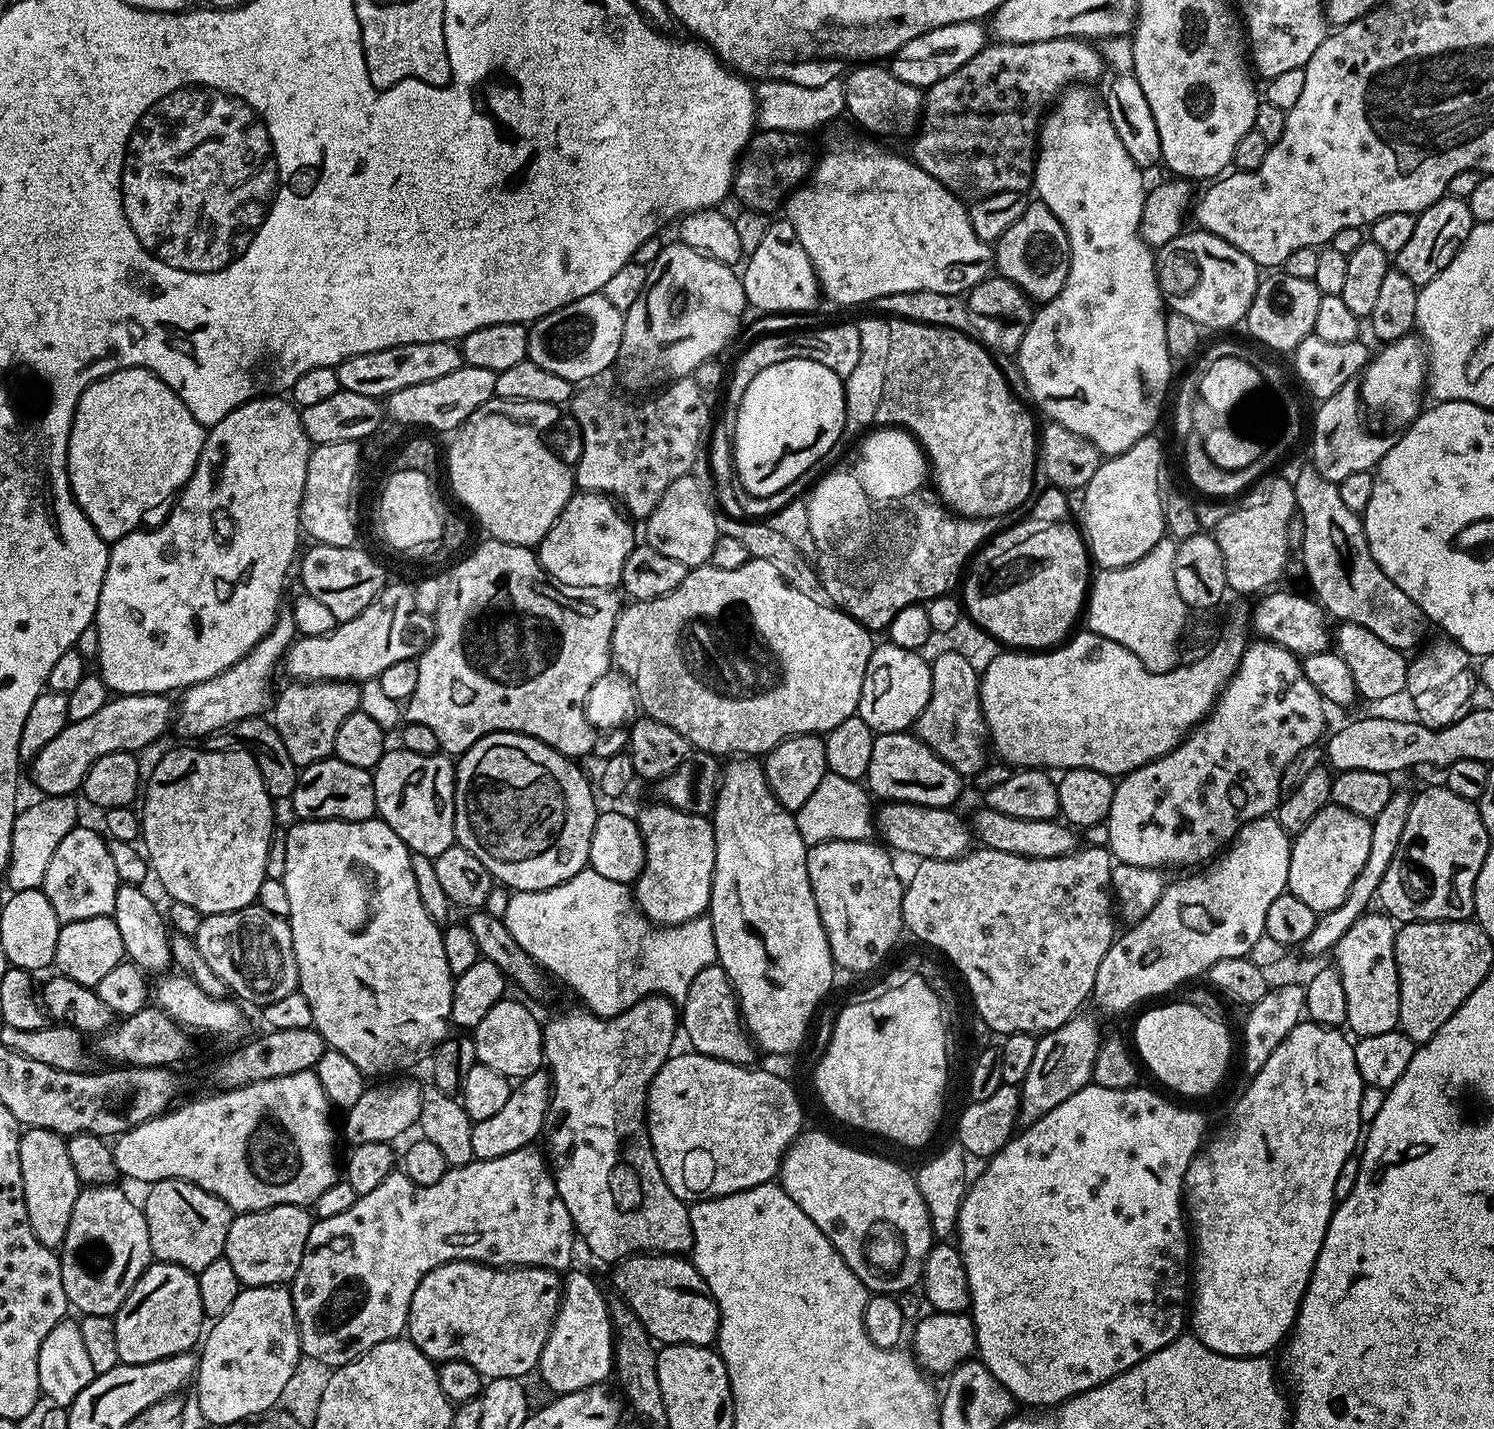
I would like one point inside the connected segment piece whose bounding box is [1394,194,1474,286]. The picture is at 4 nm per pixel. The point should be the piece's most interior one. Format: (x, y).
(1439, 229)

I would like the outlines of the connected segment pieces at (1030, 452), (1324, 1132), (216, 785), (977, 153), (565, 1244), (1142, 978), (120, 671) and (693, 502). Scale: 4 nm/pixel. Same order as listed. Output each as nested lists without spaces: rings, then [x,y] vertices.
[[[888,320],[890,326],[890,354],[886,361],[886,386],[882,386],[882,402],[878,402],[876,424],[880,426],[895,426],[907,429],[923,448],[924,455],[930,465],[930,476],[936,479],[936,488],[940,491],[939,499],[953,513],[964,518],[983,518],[985,516],[1007,517],[1024,499],[1033,495],[1032,479],[1038,476],[1038,424],[1032,421],[1032,416],[1023,408],[1021,397],[1016,396],[1000,372],[1000,365],[994,359],[993,353],[979,339],[964,336],[953,328],[943,328],[933,324],[919,324],[913,320]]]
[[[1301,1022],[1298,1026],[1294,1026],[1294,1030],[1290,1030],[1290,1034],[1286,1034],[1286,1038],[1282,1038],[1282,1042],[1278,1042],[1278,1050],[1274,1050],[1274,1054],[1270,1054],[1270,1058],[1266,1058],[1266,1066],[1262,1066],[1262,1070],[1258,1070],[1251,1077],[1252,1080],[1248,1084],[1248,1089],[1240,1096],[1240,1101],[1236,1104],[1236,1113],[1228,1120],[1228,1125],[1217,1134],[1216,1137],[1209,1139],[1207,1143],[1201,1147],[1196,1153],[1196,1157],[1190,1162],[1190,1166],[1184,1175],[1184,1187],[1186,1191],[1183,1193],[1182,1200],[1186,1205],[1186,1220],[1190,1225],[1190,1236],[1194,1241],[1194,1299],[1190,1304],[1190,1332],[1203,1342],[1211,1352],[1217,1352],[1223,1356],[1268,1356],[1272,1351],[1279,1349],[1285,1343],[1286,1337],[1291,1333],[1292,1326],[1296,1322],[1296,1315],[1300,1309],[1300,1303],[1304,1297],[1304,1292],[1308,1288],[1308,1283],[1312,1277],[1314,1270],[1314,1262],[1318,1258],[1318,1254],[1322,1250],[1322,1242],[1326,1238],[1326,1230],[1328,1223],[1332,1217],[1332,1209],[1337,1203],[1334,1198],[1334,1182],[1338,1182],[1338,1174],[1342,1174],[1342,1166],[1346,1162],[1346,1158],[1353,1155],[1357,1151],[1358,1145],[1362,1140],[1362,1125],[1360,1122],[1360,1107],[1362,1106],[1362,1090],[1366,1087],[1362,1074],[1358,1074],[1358,1062],[1354,1062],[1354,1044],[1350,1039],[1340,1033],[1339,1027],[1327,1028],[1324,1024],[1314,1024],[1311,1022]]]
[[[176,748],[168,752],[152,768],[152,773],[147,773],[146,783],[142,788],[142,800],[144,796],[144,808],[140,812],[140,831],[142,833],[142,848],[148,858],[150,872],[153,877],[160,879],[160,884],[169,892],[169,897],[178,902],[186,902],[186,906],[194,906],[204,916],[213,916],[223,912],[242,910],[246,906],[256,903],[258,886],[266,878],[266,854],[270,850],[272,833],[272,804],[274,798],[266,790],[262,782],[262,774],[254,762],[254,758],[243,750],[205,750],[200,748]]]
[[[1080,38],[1051,40],[1050,42],[1026,42],[1025,44],[989,43],[978,54],[974,54],[974,58],[970,58],[970,62],[966,62],[966,66],[958,66],[958,70],[954,70],[954,74],[946,74],[946,78],[934,82],[932,87],[924,92],[924,111],[920,118],[918,131],[911,141],[911,143],[913,142],[912,152],[910,151],[911,159],[915,160],[916,165],[922,170],[926,170],[926,174],[938,178],[938,182],[942,182],[942,186],[946,186],[946,190],[950,190],[965,202],[981,200],[990,194],[1002,194],[1003,192],[1027,193],[1034,184],[1038,133],[1050,105],[1065,88],[1081,82],[1096,82],[1092,80],[1098,79],[1103,72],[1106,72],[1105,61],[1101,53],[1095,47],[1092,49],[1088,44],[1091,43]]]
[[[529,1146],[522,1150],[514,1150],[514,1154],[502,1154],[502,1158],[490,1158],[489,1160],[473,1158],[472,1161],[463,1164],[460,1168],[449,1167],[447,1174],[438,1178],[438,1182],[434,1182],[434,1186],[418,1186],[414,1182],[410,1182],[410,1178],[405,1176],[403,1171],[393,1170],[386,1178],[386,1182],[382,1182],[377,1188],[370,1190],[370,1194],[357,1196],[354,1206],[350,1206],[350,1210],[345,1210],[343,1214],[334,1214],[334,1218],[316,1220],[310,1230],[310,1238],[306,1238],[302,1266],[298,1266],[298,1274],[290,1281],[301,1353],[310,1358],[316,1358],[329,1366],[339,1366],[349,1364],[351,1360],[355,1360],[366,1350],[370,1350],[382,1342],[397,1339],[407,1329],[410,1302],[414,1298],[414,1290],[418,1290],[418,1282],[422,1282],[422,1278],[430,1270],[448,1264],[451,1260],[475,1260],[477,1264],[490,1264],[493,1268],[513,1266],[550,1268],[557,1274],[571,1269],[573,1267],[572,1247],[578,1244],[576,1230],[572,1227],[570,1214],[558,1194],[556,1181],[550,1171],[550,1164],[545,1153],[543,1151],[541,1151],[542,1153],[535,1152],[534,1149],[535,1147]]]
[[[1269,814],[1266,816],[1259,816],[1258,818],[1254,818],[1250,822],[1246,822],[1239,830],[1238,834],[1236,835],[1235,840],[1232,841],[1231,844],[1227,845],[1213,859],[1211,862],[1205,863],[1203,867],[1201,867],[1199,870],[1193,871],[1196,872],[1193,874],[1193,876],[1188,876],[1185,878],[1185,880],[1180,880],[1177,882],[1177,884],[1169,883],[1167,887],[1165,887],[1164,893],[1162,894],[1162,898],[1158,898],[1158,902],[1154,906],[1154,910],[1150,910],[1148,913],[1146,913],[1145,916],[1140,919],[1140,921],[1134,925],[1131,925],[1127,930],[1129,932],[1124,932],[1115,937],[1113,939],[1112,945],[1110,946],[1110,950],[1106,953],[1106,955],[1102,958],[1102,966],[1098,966],[1098,978],[1094,982],[1094,986],[1092,987],[1092,994],[1090,997],[1091,1003],[1096,1003],[1098,1007],[1105,1008],[1108,1012],[1128,1012],[1131,1010],[1132,1007],[1135,1006],[1135,1004],[1143,1005],[1145,1002],[1143,1000],[1148,1000],[1151,998],[1151,996],[1164,996],[1167,994],[1167,992],[1172,992],[1175,990],[1176,987],[1179,986],[1180,983],[1183,982],[1183,980],[1192,980],[1195,978],[1195,976],[1203,977],[1205,973],[1207,973],[1208,969],[1212,968],[1214,966],[1214,962],[1222,962],[1222,958],[1238,958],[1239,956],[1247,957],[1248,952],[1250,949],[1254,946],[1254,942],[1258,942],[1258,938],[1260,936],[1264,935],[1264,923],[1266,922],[1266,910],[1270,910],[1270,902],[1274,902],[1274,898],[1278,898],[1283,894],[1283,892],[1287,889],[1288,886],[1288,871],[1290,870],[1290,858],[1292,857],[1292,840],[1290,839],[1288,832],[1286,830],[1282,830],[1282,826],[1280,823],[1276,821],[1275,815]]]
[[[280,394],[247,400],[242,406],[238,406],[238,410],[226,414],[222,422],[213,424],[207,429],[204,449],[198,458],[197,466],[188,483],[181,489],[180,495],[176,497],[172,512],[164,524],[157,528],[130,532],[111,545],[106,578],[102,582],[102,594],[98,594],[94,621],[98,632],[98,650],[94,660],[95,663],[100,663],[98,674],[103,678],[109,693],[121,696],[138,694],[159,696],[189,688],[198,682],[206,682],[222,674],[222,670],[234,666],[234,662],[242,659],[274,627],[276,618],[282,611],[280,599],[284,596],[284,579],[287,578],[291,568],[293,571],[298,560],[296,547],[300,544],[300,536],[302,537],[300,507],[306,486],[308,459],[312,456],[313,447],[300,421],[300,409],[291,399]]]
[[[689,474],[678,478],[662,494],[662,502],[646,518],[648,536],[646,543],[677,562],[682,562],[690,570],[707,565],[714,554],[714,542],[719,538],[717,509],[713,501],[704,493],[704,488]]]

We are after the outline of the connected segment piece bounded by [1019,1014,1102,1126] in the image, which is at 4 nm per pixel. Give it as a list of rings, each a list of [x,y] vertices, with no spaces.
[[[1077,1014],[1053,1032],[1045,1032],[1037,1039],[1034,1050],[1034,1063],[1026,1074],[1020,1090],[1020,1119],[1021,1125],[1027,1126],[1038,1122],[1054,1106],[1062,1106],[1070,1094],[1078,1094],[1092,1078],[1094,1062],[1098,1058],[1098,1050],[1102,1043],[1100,1028],[1092,1016]]]

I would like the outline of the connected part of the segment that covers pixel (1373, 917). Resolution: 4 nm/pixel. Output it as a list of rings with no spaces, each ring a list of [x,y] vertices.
[[[1372,910],[1358,917],[1336,943],[1334,967],[1342,978],[1342,990],[1346,990],[1346,1024],[1356,1031],[1357,1037],[1397,1031],[1400,1023],[1400,987],[1394,954],[1397,931],[1397,925],[1387,915]]]

